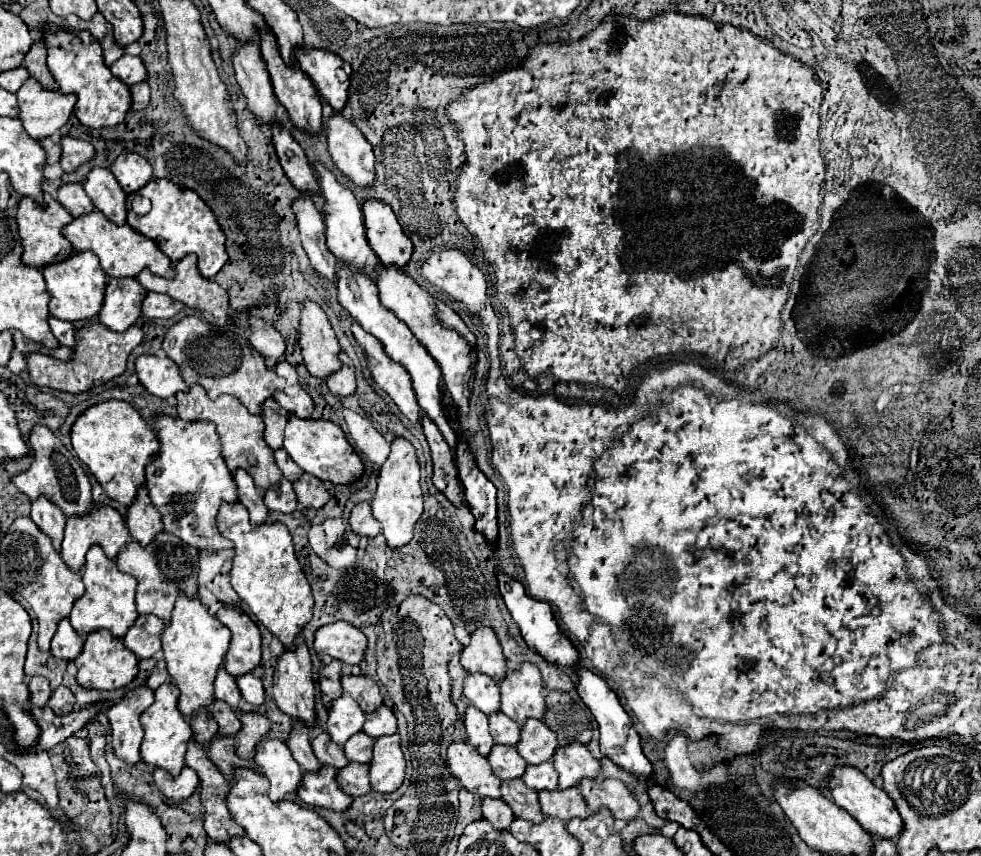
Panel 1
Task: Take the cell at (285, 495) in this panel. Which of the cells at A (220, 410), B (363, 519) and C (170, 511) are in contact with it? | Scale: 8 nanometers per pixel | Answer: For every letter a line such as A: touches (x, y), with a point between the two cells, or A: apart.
A: touches (274, 484)
B: apart
C: touches (264, 502)

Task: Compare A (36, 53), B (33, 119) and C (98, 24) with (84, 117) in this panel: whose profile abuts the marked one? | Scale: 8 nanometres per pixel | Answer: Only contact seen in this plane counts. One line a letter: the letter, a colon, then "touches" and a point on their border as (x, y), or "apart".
A: touches (46, 62)
B: touches (68, 94)
C: touches (90, 33)

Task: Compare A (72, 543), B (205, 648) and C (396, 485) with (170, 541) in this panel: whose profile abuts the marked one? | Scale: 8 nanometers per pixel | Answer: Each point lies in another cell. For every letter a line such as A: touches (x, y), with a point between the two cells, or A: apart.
A: touches (122, 548)
B: touches (175, 601)
C: apart

